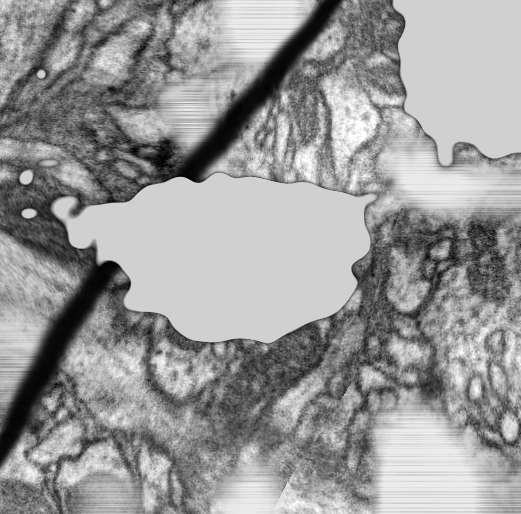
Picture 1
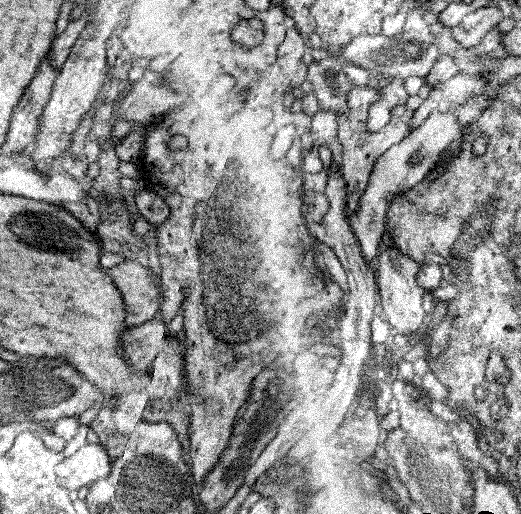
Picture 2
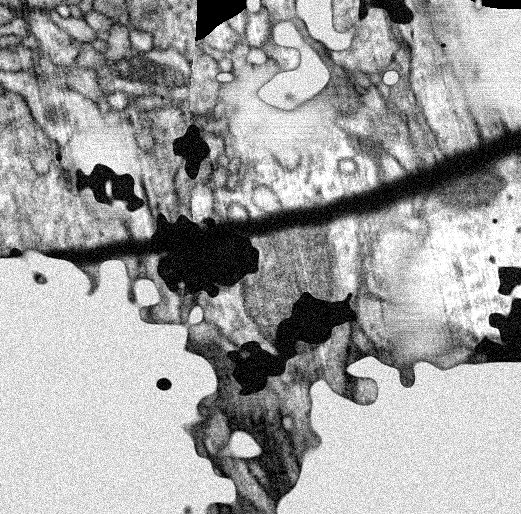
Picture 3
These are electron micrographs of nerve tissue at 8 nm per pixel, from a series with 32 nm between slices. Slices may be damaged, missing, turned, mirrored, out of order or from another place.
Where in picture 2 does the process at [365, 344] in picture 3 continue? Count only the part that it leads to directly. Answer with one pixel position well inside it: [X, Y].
[178, 324]

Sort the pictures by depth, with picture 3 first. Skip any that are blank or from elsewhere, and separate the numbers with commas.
3, 2, 1

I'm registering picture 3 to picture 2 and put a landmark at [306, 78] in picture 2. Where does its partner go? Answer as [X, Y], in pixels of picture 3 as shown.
[225, 154]

